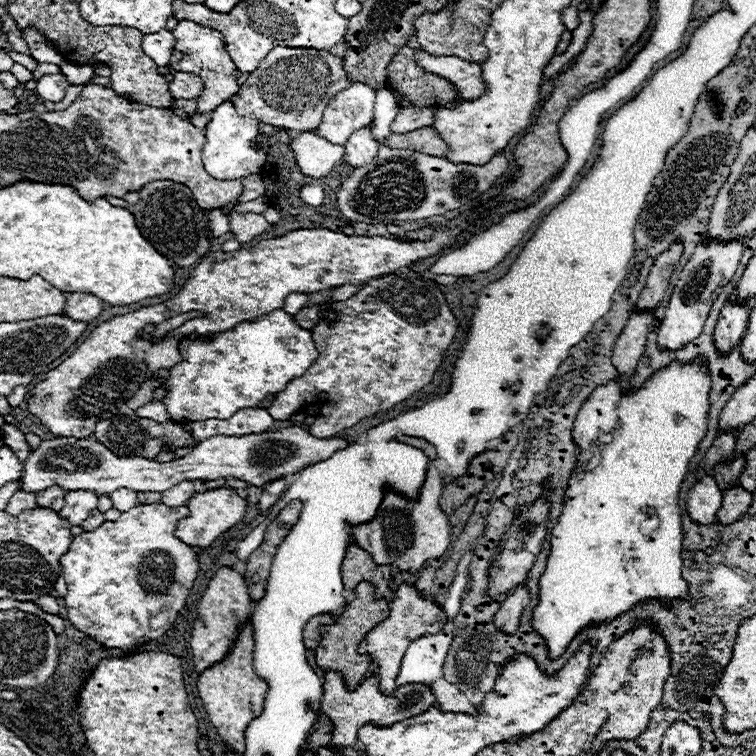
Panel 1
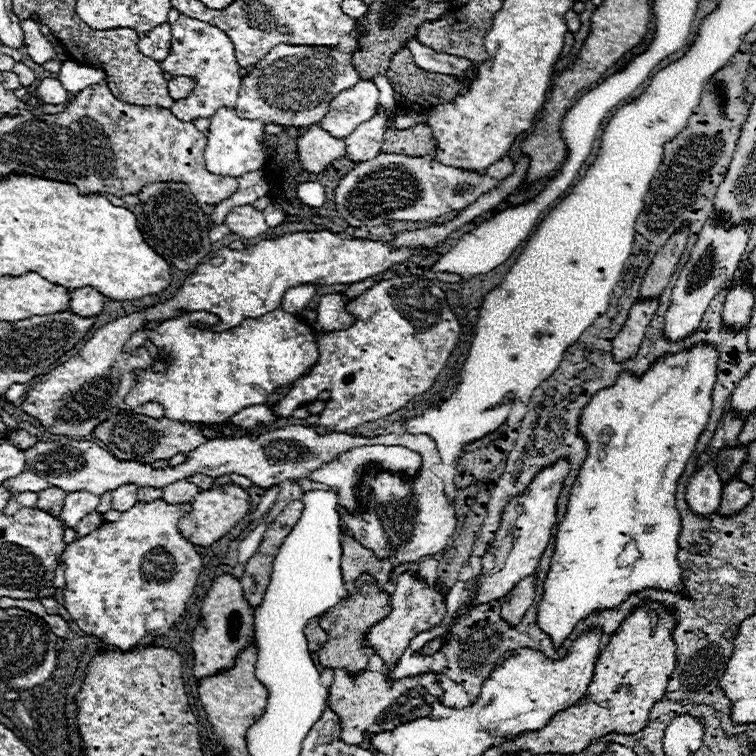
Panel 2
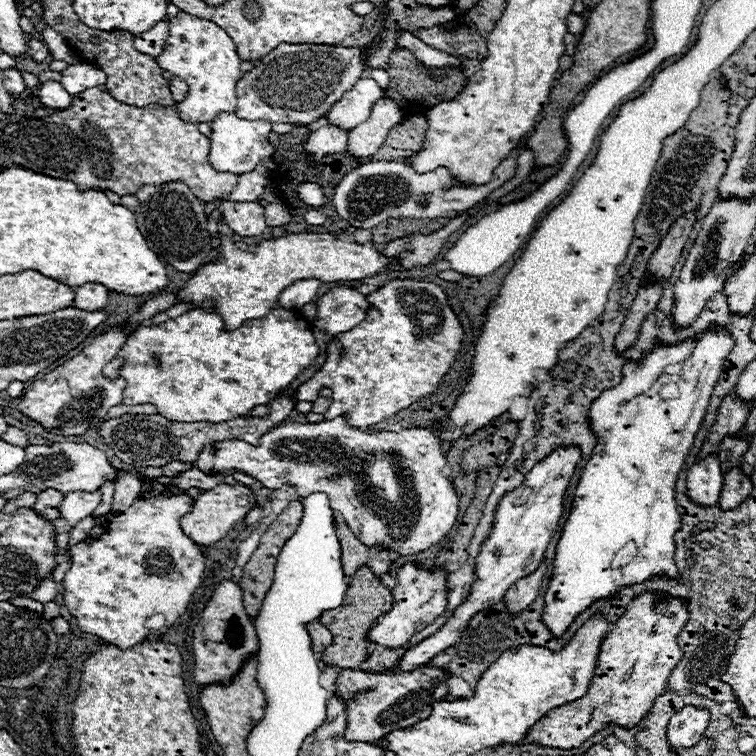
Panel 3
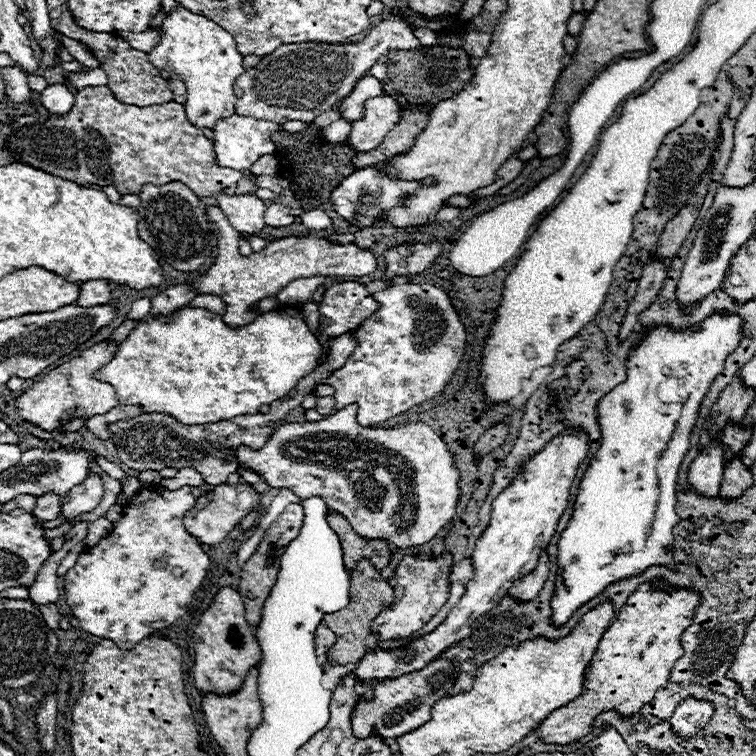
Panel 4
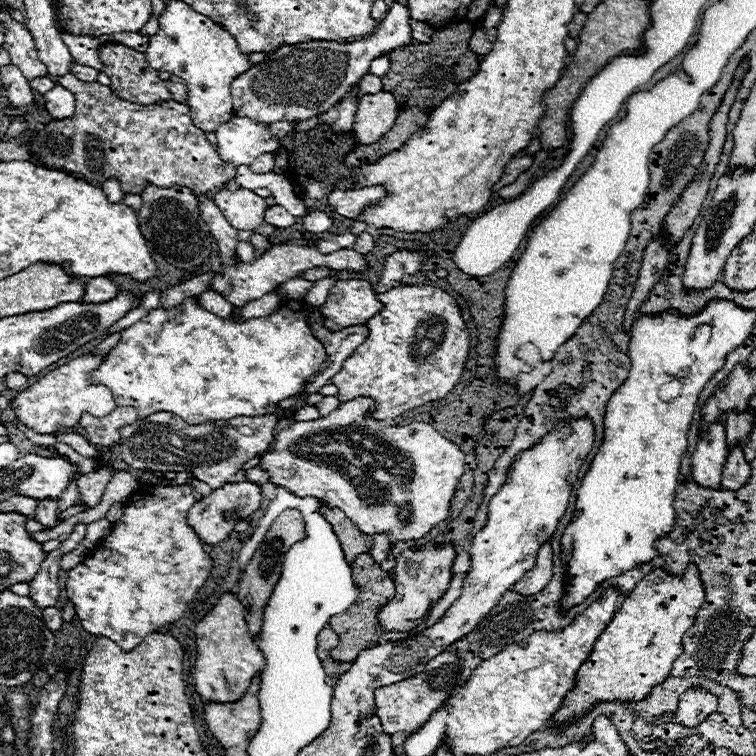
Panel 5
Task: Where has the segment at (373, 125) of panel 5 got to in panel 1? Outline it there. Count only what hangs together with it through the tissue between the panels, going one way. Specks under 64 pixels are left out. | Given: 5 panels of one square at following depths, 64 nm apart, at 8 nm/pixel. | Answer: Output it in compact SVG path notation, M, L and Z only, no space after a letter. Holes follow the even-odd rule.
M366 126L362 130L356 130L348 138L348 142L346 142L344 148L346 148L344 160L350 162L350 166L354 166L354 168L370 164L374 160L374 156L378 154L378 142L372 138L370 126Z

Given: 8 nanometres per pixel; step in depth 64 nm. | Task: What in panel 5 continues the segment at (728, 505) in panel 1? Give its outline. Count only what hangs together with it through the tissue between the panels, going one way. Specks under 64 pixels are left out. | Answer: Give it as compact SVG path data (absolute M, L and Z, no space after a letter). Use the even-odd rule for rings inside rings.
M736 446L724 464L724 474L722 474L722 490L740 490L744 484L750 480L750 464L742 456L742 448Z

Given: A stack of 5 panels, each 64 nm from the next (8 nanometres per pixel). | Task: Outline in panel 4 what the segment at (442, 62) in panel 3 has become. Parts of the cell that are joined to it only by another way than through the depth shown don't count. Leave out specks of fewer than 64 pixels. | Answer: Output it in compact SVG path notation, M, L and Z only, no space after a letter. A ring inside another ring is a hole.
M398 16L380 22L364 40L354 44L322 44L306 42L282 44L272 54L264 56L256 68L248 68L234 84L236 114L276 124L288 120L312 122L316 116L332 110L354 84L370 70L370 66L390 50L424 48L412 30Z

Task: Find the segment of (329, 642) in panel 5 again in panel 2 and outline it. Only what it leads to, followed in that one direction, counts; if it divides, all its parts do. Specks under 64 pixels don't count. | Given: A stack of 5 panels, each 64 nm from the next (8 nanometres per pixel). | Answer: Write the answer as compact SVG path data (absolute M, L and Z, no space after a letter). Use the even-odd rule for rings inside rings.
M312 618L308 624L306 624L306 638L308 638L308 648L312 650L312 652L316 652L316 650L320 650L324 644L326 644L326 640L328 640L328 636L326 636L326 632L320 628L320 618Z

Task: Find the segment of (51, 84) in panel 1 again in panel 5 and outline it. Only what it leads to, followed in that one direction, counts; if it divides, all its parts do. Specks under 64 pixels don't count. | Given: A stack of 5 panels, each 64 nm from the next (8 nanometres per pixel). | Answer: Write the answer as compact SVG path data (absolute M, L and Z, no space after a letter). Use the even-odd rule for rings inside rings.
M54 86L44 94L44 106L48 114L56 120L70 118L74 114L74 94L68 92L64 86Z

